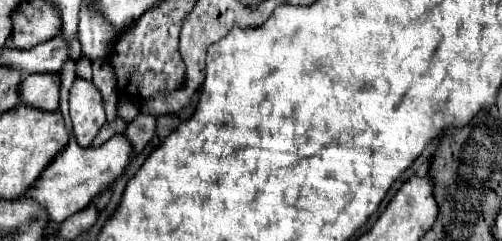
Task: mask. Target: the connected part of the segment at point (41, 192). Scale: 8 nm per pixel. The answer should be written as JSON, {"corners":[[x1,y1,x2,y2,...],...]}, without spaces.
{"corners":[[66,61,58,75,62,79,59,110,64,118,64,123,66,123,70,139,68,139,66,147,58,153,58,157,54,157,54,161,42,171,42,175,36,179,36,183,24,193,26,199,32,199,38,205,42,205,42,211,46,213,50,225,60,225,70,215,84,209,102,189,110,187,124,173,124,169,128,167,128,159,130,159,130,153,132,153,132,147,130,147,130,143,126,141,124,135,114,135,102,147,80,147,74,141,74,133,72,133,74,129,72,129,72,121,70,121,68,97,72,81,78,79,76,63]]}

